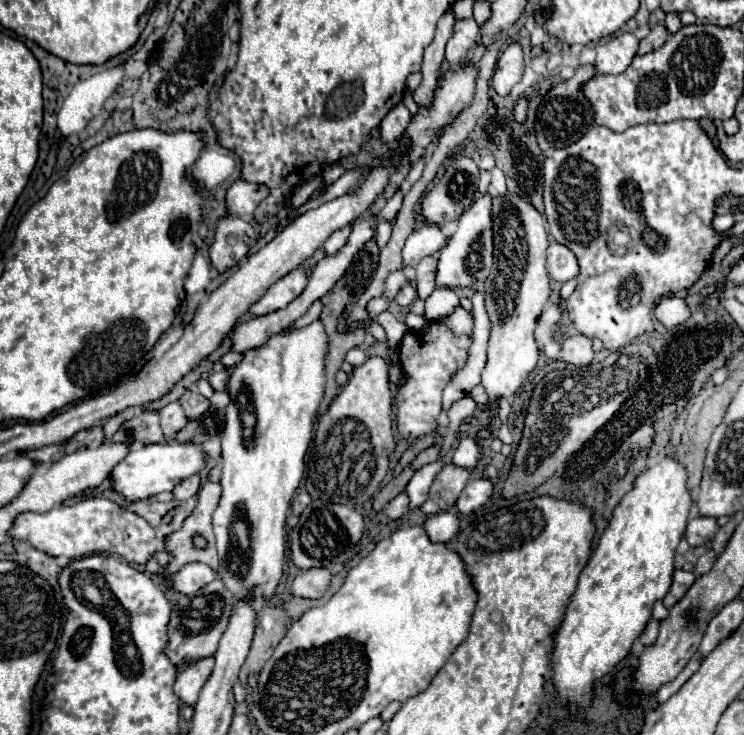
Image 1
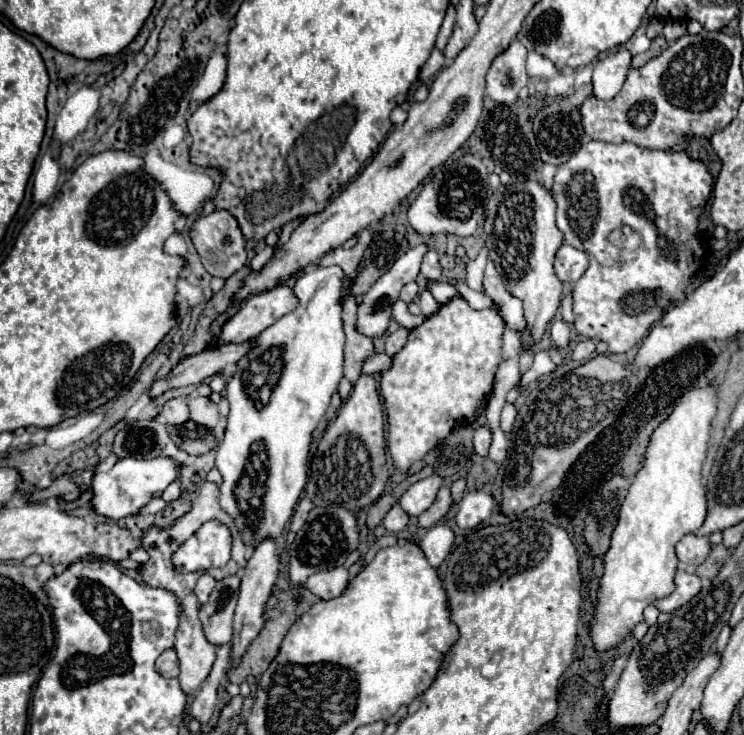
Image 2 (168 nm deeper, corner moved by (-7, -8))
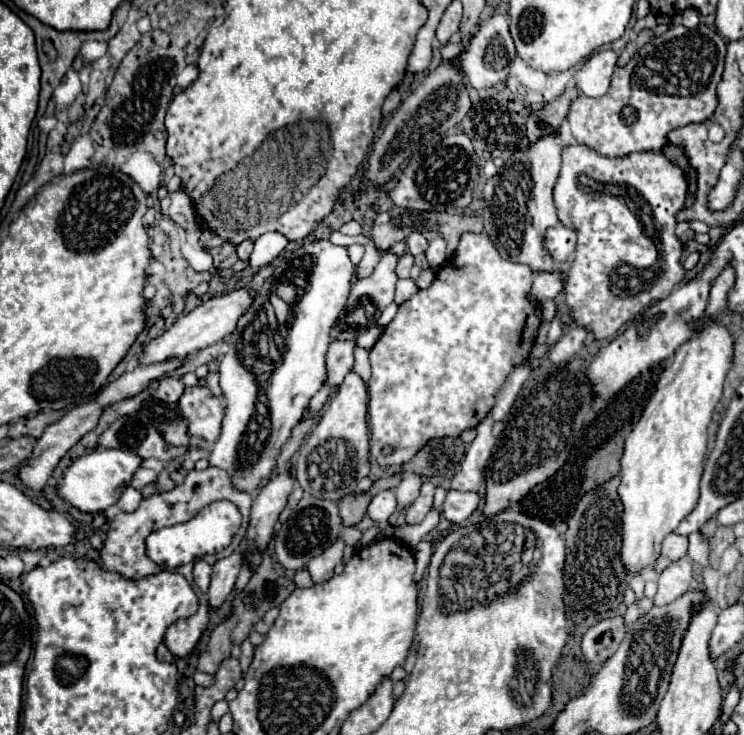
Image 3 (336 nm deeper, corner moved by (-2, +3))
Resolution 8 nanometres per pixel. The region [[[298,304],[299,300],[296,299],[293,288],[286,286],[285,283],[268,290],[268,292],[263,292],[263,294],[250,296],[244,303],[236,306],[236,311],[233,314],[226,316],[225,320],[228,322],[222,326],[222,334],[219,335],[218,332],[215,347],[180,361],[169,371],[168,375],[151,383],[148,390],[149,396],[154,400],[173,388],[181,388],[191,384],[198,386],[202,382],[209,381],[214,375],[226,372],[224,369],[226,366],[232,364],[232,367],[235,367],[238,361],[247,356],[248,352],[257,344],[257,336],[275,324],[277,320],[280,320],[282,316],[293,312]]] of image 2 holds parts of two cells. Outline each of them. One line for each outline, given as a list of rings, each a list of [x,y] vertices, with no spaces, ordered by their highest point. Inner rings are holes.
[[[285,283],[263,294],[250,296],[236,306],[233,314],[226,316],[228,322],[222,326],[222,334],[218,332],[216,345],[256,340],[282,316],[293,312],[298,304],[293,288]]]
[[[249,340],[241,343],[226,343],[204,350],[195,356],[189,356],[180,361],[161,380],[154,381],[149,386],[149,396],[152,400],[173,388],[182,386],[200,385],[207,382],[218,373],[224,373],[226,366],[235,367],[241,358],[248,355],[248,352],[257,344],[256,340]]]

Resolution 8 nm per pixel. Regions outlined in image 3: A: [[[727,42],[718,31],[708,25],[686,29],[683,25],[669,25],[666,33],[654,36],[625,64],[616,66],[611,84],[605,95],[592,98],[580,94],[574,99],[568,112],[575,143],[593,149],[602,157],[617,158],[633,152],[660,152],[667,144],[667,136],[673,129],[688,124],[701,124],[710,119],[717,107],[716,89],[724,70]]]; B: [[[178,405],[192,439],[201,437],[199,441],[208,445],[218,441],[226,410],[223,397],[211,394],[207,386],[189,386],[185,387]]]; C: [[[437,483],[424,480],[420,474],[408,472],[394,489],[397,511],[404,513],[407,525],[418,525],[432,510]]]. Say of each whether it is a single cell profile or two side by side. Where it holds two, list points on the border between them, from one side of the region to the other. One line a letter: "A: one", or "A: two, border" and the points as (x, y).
A: one
B: one
C: two, border (424, 480), (421, 483), (418, 495), (403, 511)

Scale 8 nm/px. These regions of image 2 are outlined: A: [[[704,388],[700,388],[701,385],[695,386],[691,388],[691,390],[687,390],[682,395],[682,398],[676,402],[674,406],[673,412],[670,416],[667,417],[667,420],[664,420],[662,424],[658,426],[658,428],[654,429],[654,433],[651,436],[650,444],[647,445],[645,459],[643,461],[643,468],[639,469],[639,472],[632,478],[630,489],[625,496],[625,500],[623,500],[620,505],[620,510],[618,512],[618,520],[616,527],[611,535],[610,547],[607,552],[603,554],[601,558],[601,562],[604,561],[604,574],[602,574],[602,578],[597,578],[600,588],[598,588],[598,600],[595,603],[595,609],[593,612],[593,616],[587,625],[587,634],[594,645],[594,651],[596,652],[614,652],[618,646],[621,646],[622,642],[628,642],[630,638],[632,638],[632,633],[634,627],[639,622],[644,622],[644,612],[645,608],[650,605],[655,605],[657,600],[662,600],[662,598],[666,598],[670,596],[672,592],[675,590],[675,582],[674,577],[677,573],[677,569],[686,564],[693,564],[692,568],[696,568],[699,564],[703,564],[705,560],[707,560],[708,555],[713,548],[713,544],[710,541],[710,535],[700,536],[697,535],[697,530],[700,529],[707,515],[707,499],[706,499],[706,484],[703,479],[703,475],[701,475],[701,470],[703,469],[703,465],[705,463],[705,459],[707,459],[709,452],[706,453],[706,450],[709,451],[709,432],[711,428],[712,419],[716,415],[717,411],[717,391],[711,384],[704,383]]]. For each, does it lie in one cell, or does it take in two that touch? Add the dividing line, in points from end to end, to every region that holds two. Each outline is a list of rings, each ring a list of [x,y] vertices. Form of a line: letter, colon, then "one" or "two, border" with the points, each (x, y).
A: two, border (696, 533), (687, 533), (675, 546), (675, 554), (680, 565)

